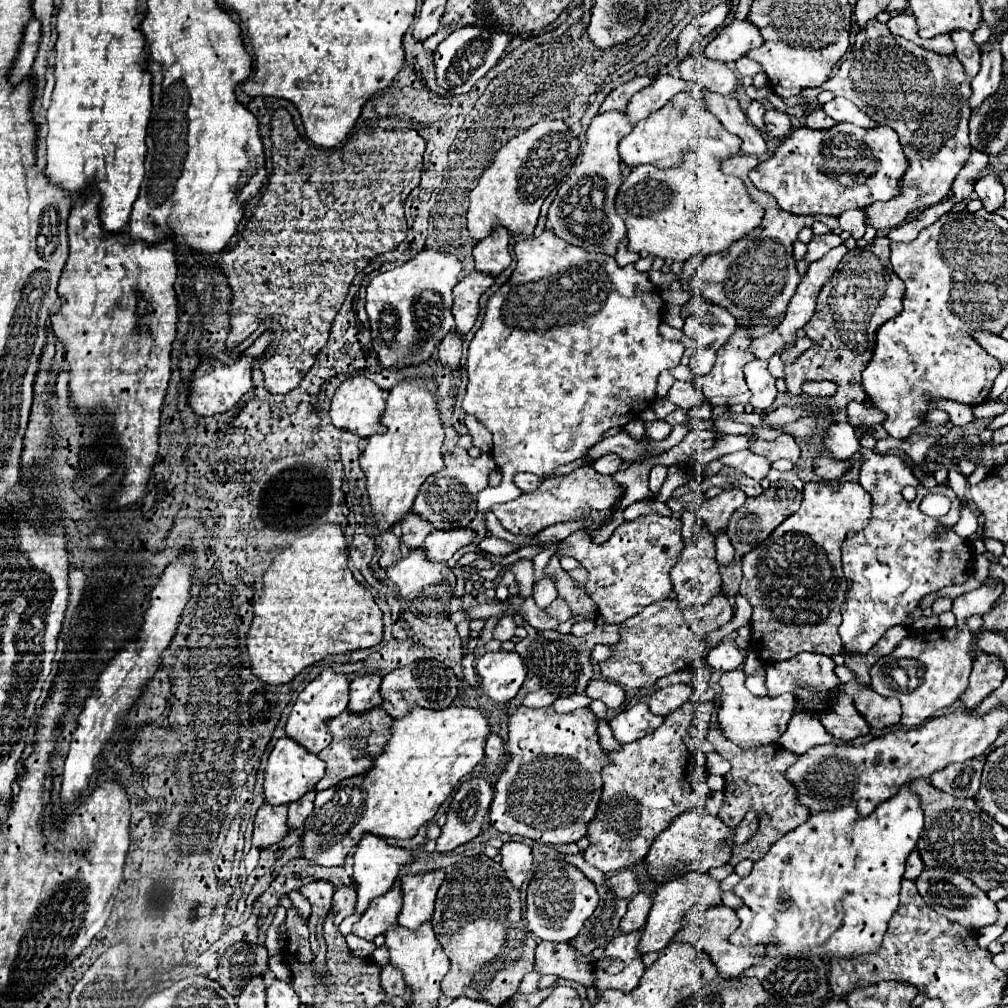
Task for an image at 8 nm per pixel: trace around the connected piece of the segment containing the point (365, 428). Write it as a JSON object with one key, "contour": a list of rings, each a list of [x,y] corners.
{"contour":[[[363,375],[345,379],[331,399],[331,423],[339,429],[357,433],[359,437],[371,437],[383,431],[379,415],[383,413],[383,391]]]}

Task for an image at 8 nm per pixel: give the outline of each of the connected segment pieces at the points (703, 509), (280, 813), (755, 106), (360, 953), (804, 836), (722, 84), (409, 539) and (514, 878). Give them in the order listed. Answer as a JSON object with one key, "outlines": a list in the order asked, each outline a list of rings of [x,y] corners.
{"outlines":[[[[727,489],[721,495],[717,495],[717,497],[709,499],[709,501],[703,501],[697,507],[695,515],[699,519],[703,519],[711,527],[713,535],[717,535],[719,529],[727,527],[727,521],[731,517],[731,513],[735,509],[739,509],[745,501],[747,501],[747,495],[741,489]]],[[[263,803],[255,817],[253,829],[253,845],[255,847],[269,847],[279,843],[289,833],[287,825],[287,805],[271,805]]],[[[751,101],[749,107],[747,107],[747,117],[749,121],[763,131],[763,113],[765,113],[765,105],[759,103],[759,101]]],[[[347,935],[347,945],[353,955],[357,957],[371,957],[371,951],[375,951],[375,943],[367,939],[359,939],[357,935]]],[[[909,783],[899,789],[899,795],[881,803],[867,817],[861,817],[853,803],[837,807],[835,811],[819,811],[811,815],[803,825],[783,835],[733,889],[735,895],[743,899],[743,907],[737,909],[741,925],[731,935],[731,943],[743,947],[775,943],[785,957],[821,957],[825,961],[830,961],[833,955],[861,955],[877,951],[887,931],[887,923],[899,907],[905,861],[915,849],[921,831],[921,797],[911,791]]],[[[703,59],[701,67],[697,69],[695,81],[715,93],[721,95],[733,95],[735,93],[735,73],[723,63],[723,61],[715,61],[715,59]]],[[[409,511],[403,517],[403,537],[401,537],[401,541],[407,547],[423,547],[423,541],[431,531],[433,531],[433,523],[429,523],[421,515]]],[[[509,841],[501,847],[501,865],[513,887],[521,887],[533,865],[533,851],[521,841]]]]}

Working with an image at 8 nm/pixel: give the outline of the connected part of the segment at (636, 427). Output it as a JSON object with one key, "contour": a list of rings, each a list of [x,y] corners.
{"contour":[[[637,418],[630,421],[625,427],[625,431],[630,432],[631,436],[634,436],[635,439],[643,439],[645,437],[645,427],[644,422]]]}

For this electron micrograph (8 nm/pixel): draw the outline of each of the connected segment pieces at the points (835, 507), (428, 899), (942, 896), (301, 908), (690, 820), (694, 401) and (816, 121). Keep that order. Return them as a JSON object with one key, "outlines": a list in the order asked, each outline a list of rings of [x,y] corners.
{"outlines":[[[[805,483],[801,509],[787,517],[761,545],[743,557],[743,581],[739,593],[753,607],[751,617],[751,647],[761,661],[783,661],[803,651],[837,655],[843,651],[839,637],[841,603],[847,593],[847,577],[841,563],[841,545],[849,531],[863,529],[871,517],[871,495],[859,483]]],[[[433,869],[401,877],[403,909],[399,913],[399,925],[415,929],[423,921],[431,919],[435,895],[443,879],[445,879],[445,869]]],[[[933,867],[933,869],[923,869],[921,875],[917,877],[917,891],[925,899],[929,907],[933,907],[939,915],[963,925],[969,931],[977,931],[985,925],[993,925],[999,917],[997,905],[987,897],[985,891],[981,891],[973,881],[967,877],[947,871],[943,867]]],[[[291,891],[291,893],[289,893],[289,899],[293,901],[293,907],[307,919],[307,917],[309,917],[309,903],[307,903],[305,897],[301,895],[301,891]]],[[[689,809],[677,815],[653,841],[649,853],[647,853],[647,873],[651,881],[659,883],[667,879],[667,869],[677,867],[681,873],[683,871],[699,871],[707,873],[711,867],[725,865],[731,857],[731,851],[723,847],[721,843],[731,837],[731,829],[715,815],[707,813],[705,809]]],[[[675,381],[665,399],[681,409],[691,409],[705,403],[705,397],[699,391],[699,387],[695,387],[695,383],[685,383],[685,381]]],[[[813,107],[807,115],[805,115],[805,123],[811,129],[829,129],[835,125],[835,121],[831,117],[825,115],[825,111],[821,107]]]]}

